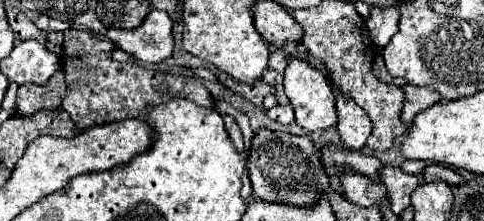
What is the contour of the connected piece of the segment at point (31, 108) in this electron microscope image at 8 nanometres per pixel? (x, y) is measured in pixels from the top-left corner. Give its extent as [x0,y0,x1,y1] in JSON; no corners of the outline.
[17,70,67,116]

